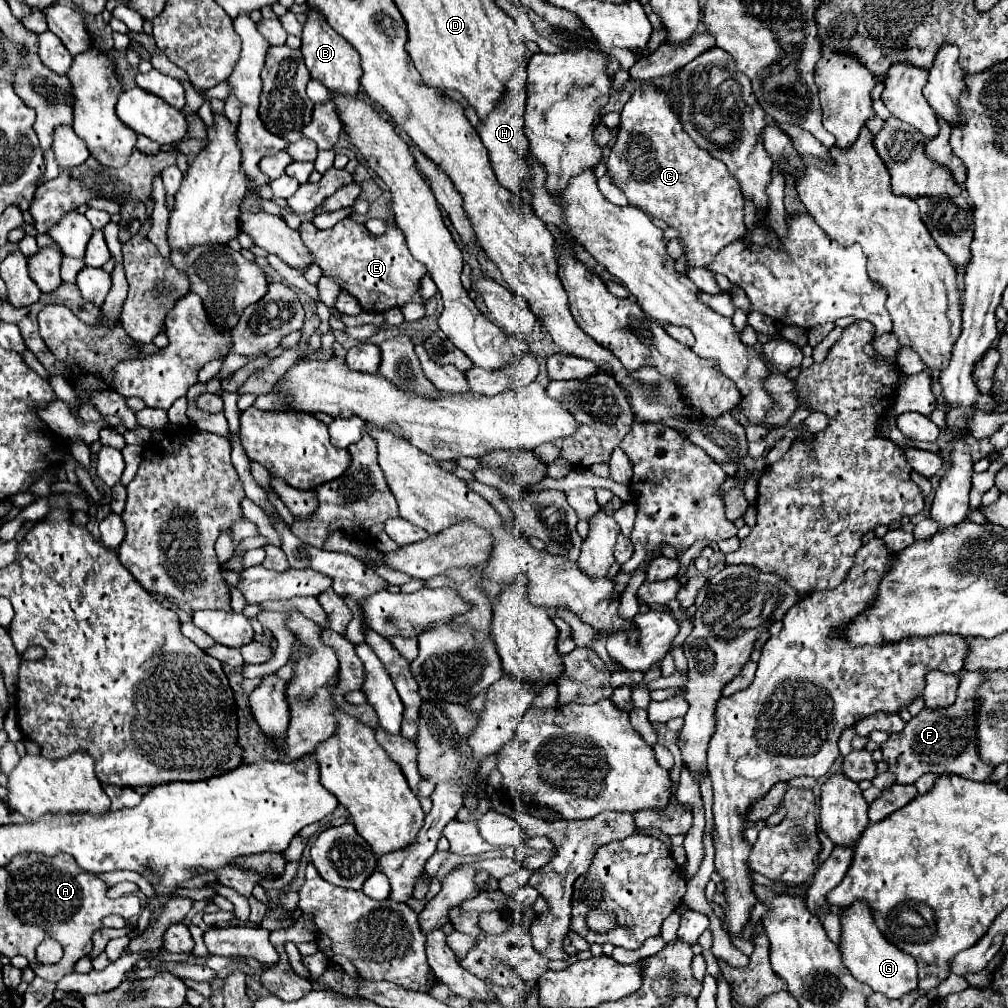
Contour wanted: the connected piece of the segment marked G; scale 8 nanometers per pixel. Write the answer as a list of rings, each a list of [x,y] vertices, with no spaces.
[[[855,901],[851,907],[841,909],[839,921],[841,921],[839,951],[843,957],[843,965],[849,969],[849,973],[857,981],[867,983],[873,991],[879,991],[889,999],[899,999],[917,987],[915,959],[911,955],[903,953],[899,947],[895,947],[893,943],[889,943],[883,937],[883,933],[875,927],[875,919],[871,915],[871,909],[867,909],[863,901]]]

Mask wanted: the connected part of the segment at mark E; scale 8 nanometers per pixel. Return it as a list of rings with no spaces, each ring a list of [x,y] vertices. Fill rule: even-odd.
[[[350,217],[326,230],[319,230],[312,222],[305,222],[298,231],[303,245],[311,251],[311,255],[315,255],[315,263],[323,269],[323,273],[333,277],[341,289],[351,293],[365,311],[383,313],[409,301],[423,303],[419,295],[419,281],[427,269],[413,259],[403,233],[391,221],[387,221],[383,235],[371,235],[365,225],[359,223],[358,227],[358,223]]]

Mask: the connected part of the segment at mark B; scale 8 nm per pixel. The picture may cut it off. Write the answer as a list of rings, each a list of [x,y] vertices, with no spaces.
[[[311,9],[309,19],[303,27],[301,41],[303,41],[301,51],[305,57],[305,65],[313,79],[321,81],[333,93],[341,93],[341,95],[349,95],[349,97],[355,97],[359,93],[359,79],[361,79],[359,55],[341,35],[337,35],[337,31],[333,27],[327,25],[325,17],[319,11]]]

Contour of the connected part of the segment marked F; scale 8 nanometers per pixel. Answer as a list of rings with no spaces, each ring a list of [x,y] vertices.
[[[965,671],[961,677],[961,685],[957,689],[957,701],[951,707],[945,709],[937,707],[935,711],[925,707],[919,715],[907,721],[903,731],[891,733],[889,739],[881,743],[883,761],[887,763],[887,771],[895,777],[895,783],[911,785],[925,773],[933,775],[955,773],[977,781],[985,781],[987,777],[993,775],[995,767],[987,767],[987,763],[979,759],[977,749],[977,719],[979,719],[977,689],[981,681],[983,681],[981,673]]]

